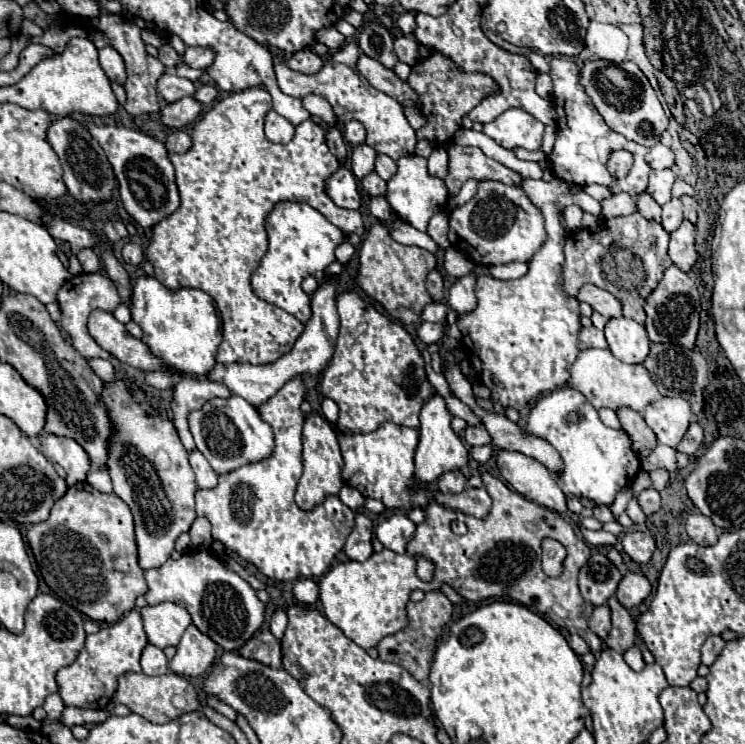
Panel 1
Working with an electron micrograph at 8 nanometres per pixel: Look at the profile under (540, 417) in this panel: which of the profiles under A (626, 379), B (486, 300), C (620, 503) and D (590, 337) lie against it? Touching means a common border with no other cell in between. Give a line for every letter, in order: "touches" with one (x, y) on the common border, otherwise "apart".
A: touches (583, 396)
B: touches (550, 390)
C: touches (619, 492)
D: apart

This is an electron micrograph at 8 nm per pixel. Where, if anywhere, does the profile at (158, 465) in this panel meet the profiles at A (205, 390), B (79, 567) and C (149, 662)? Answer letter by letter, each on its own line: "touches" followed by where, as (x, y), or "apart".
A: touches (178, 435)
B: touches (134, 528)
C: apart

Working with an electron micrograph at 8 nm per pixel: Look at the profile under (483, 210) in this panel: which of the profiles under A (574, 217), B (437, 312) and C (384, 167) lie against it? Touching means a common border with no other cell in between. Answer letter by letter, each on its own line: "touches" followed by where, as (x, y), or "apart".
A: apart
B: apart
C: apart

